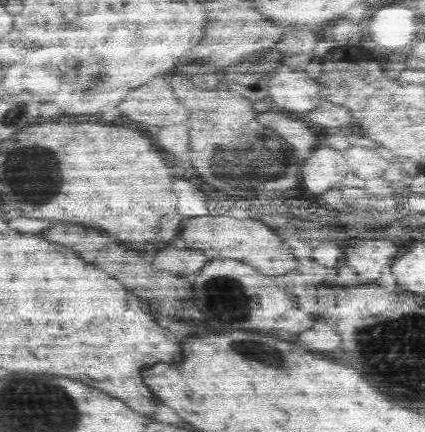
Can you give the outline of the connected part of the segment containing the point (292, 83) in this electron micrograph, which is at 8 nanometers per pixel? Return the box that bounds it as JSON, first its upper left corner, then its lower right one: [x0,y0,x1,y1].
[268,66,320,120]

